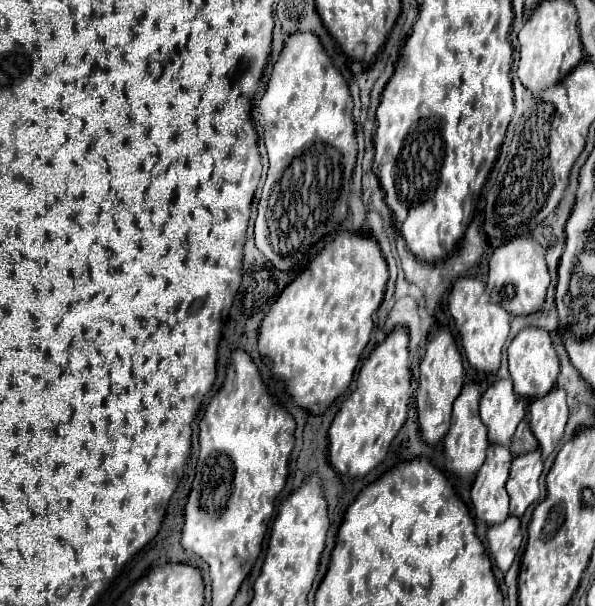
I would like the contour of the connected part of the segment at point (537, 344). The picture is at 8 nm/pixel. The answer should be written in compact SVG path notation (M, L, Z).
M523 328L513 342L507 348L507 360L509 360L509 374L515 386L517 394L523 394L525 398L537 398L539 394L547 394L555 386L557 374L559 374L559 356L553 350L553 342L547 330L543 328Z

